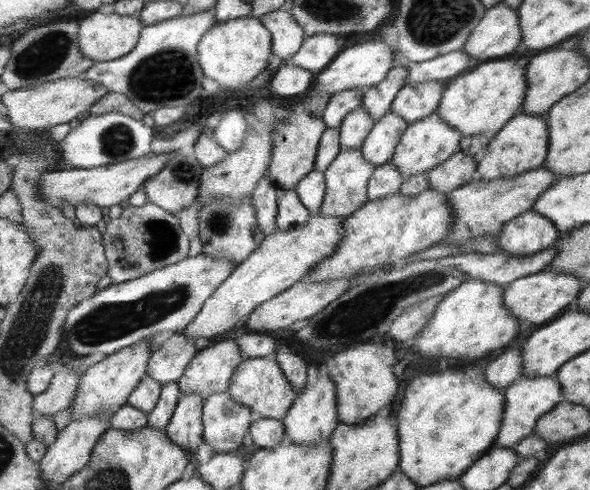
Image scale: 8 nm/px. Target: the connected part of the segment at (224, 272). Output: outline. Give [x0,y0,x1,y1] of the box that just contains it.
[62,252,237,357]

